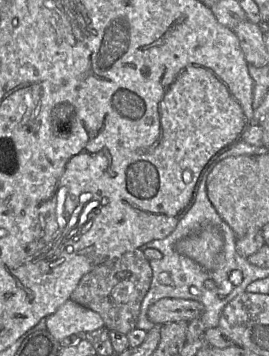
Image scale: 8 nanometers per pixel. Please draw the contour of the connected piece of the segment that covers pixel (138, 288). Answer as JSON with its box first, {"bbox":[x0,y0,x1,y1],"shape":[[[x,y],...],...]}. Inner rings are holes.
{"bbox":[71,248,152,333],"shape":[[[140,248],[98,265],[79,281],[71,294],[75,303],[97,312],[108,330],[129,333],[136,328],[142,300],[147,294],[152,280],[152,269]]]}

